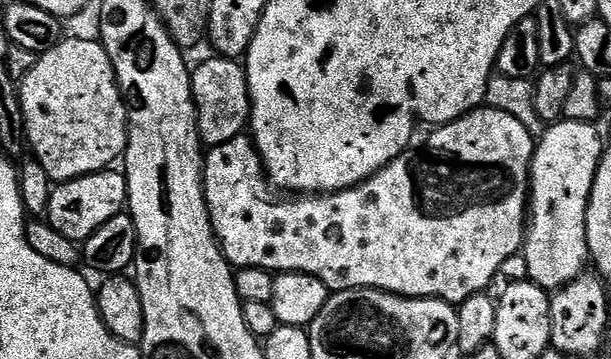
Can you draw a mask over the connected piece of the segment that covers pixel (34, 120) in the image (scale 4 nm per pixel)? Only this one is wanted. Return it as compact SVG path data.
M62 38L54 48L38 55L35 66L31 66L31 70L19 81L19 93L28 151L32 159L47 170L50 180L64 182L93 172L104 172L124 157L125 145L129 143L129 110L117 84L111 58L100 40Z

